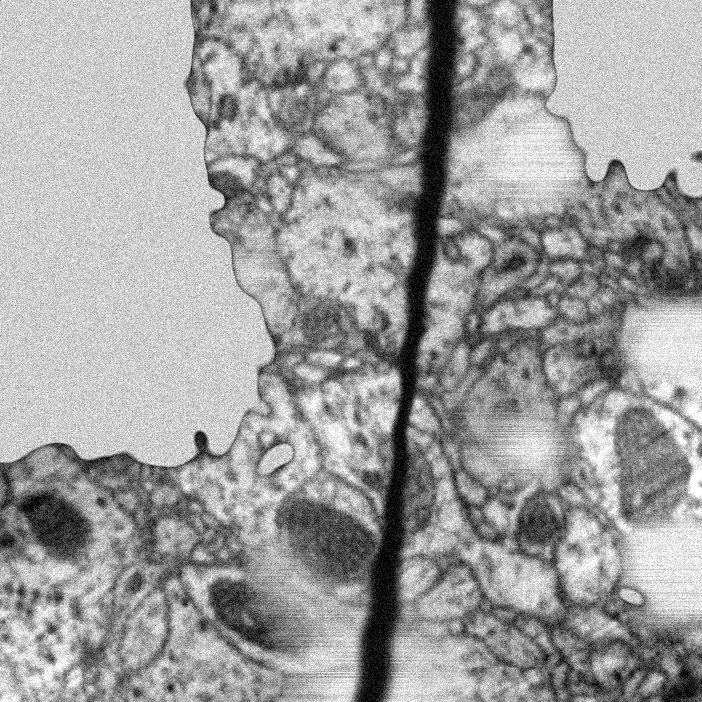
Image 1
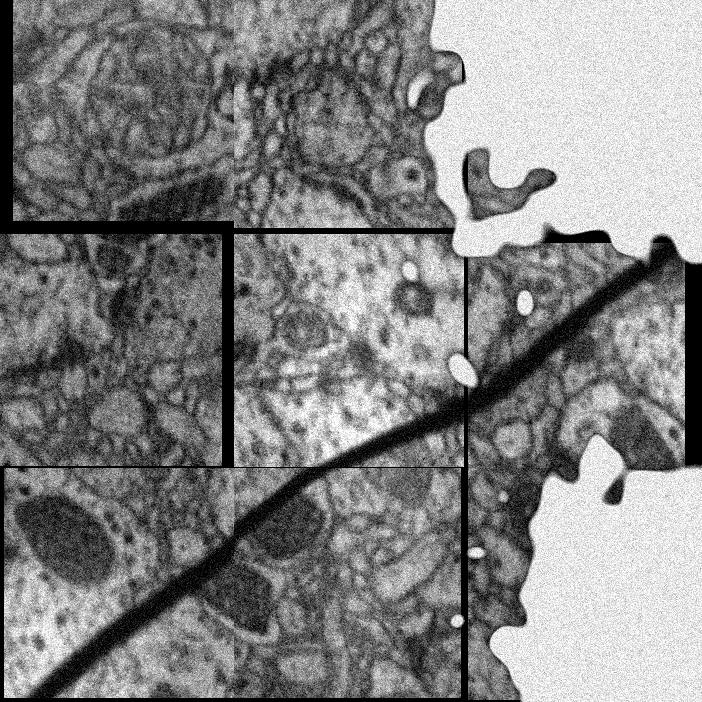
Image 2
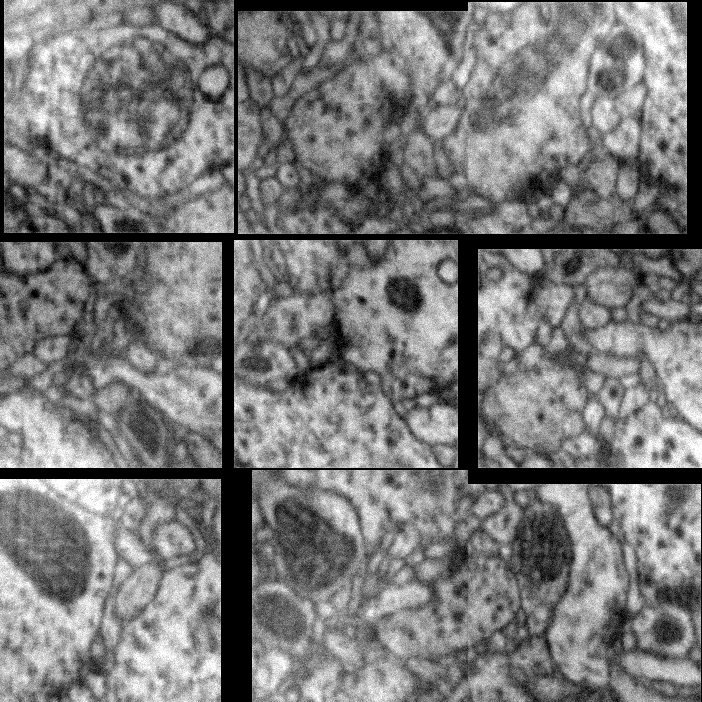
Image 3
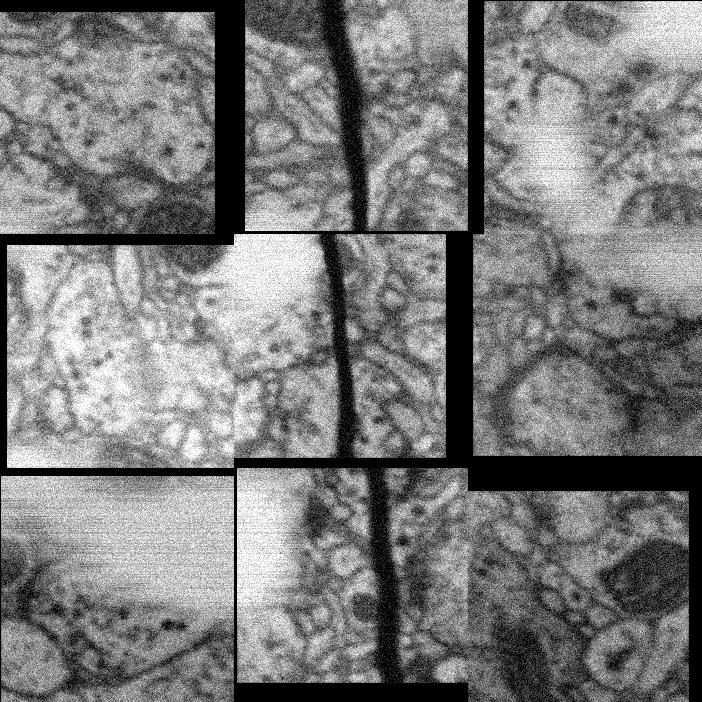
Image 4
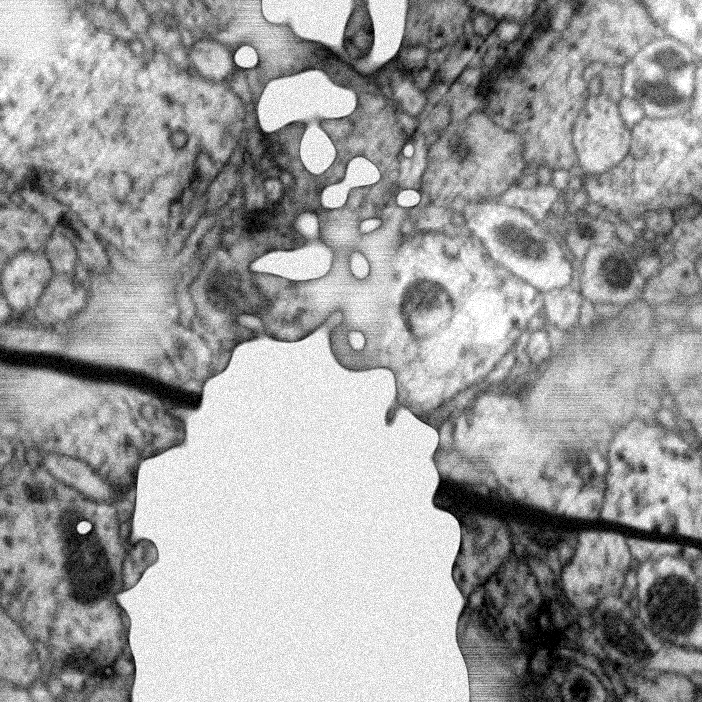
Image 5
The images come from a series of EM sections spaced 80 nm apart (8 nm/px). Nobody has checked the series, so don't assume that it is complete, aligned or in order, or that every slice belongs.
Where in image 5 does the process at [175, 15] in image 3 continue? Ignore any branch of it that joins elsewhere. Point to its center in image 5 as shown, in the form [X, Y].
[214, 61]

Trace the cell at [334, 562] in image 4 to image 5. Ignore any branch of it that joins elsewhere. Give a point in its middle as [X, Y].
[563, 307]

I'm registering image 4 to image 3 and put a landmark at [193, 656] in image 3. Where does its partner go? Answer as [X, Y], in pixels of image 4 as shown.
[124, 121]

